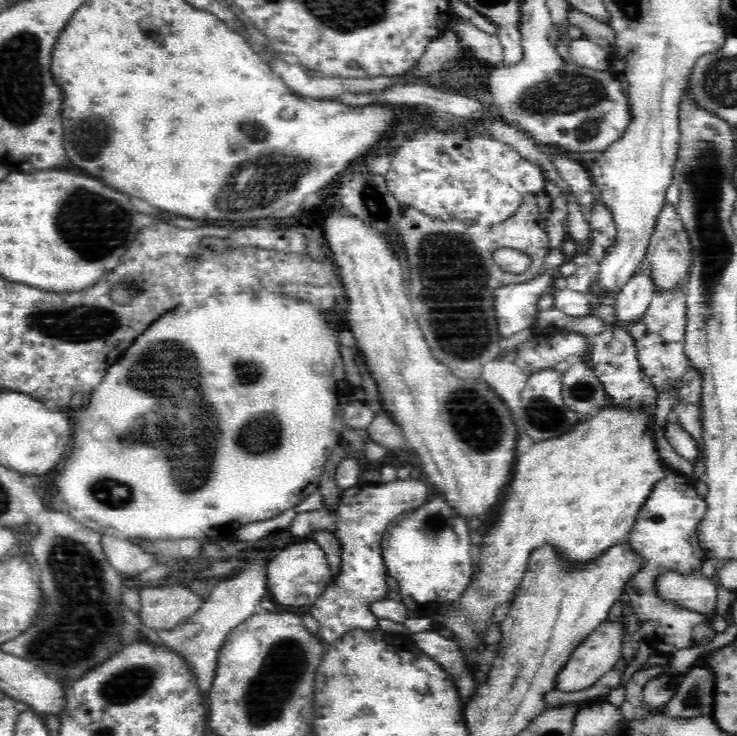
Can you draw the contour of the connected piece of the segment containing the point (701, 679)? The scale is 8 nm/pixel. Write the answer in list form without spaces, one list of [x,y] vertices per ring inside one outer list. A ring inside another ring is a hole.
[[[700,664],[692,668],[673,690],[671,697],[658,705],[656,716],[668,720],[696,720],[710,716],[711,676]]]

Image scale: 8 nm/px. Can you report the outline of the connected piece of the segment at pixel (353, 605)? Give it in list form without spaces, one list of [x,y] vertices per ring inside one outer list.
[[[398,480],[392,484],[376,486],[359,485],[343,489],[342,497],[334,514],[327,510],[296,513],[286,531],[296,540],[308,539],[312,529],[324,527],[337,536],[342,544],[340,578],[329,582],[316,602],[310,604],[305,612],[318,622],[318,638],[329,644],[342,636],[348,629],[360,627],[376,629],[378,618],[368,612],[366,603],[388,599],[388,572],[381,555],[380,532],[384,532],[392,522],[408,512],[418,510],[430,500],[429,488],[422,480]]]

